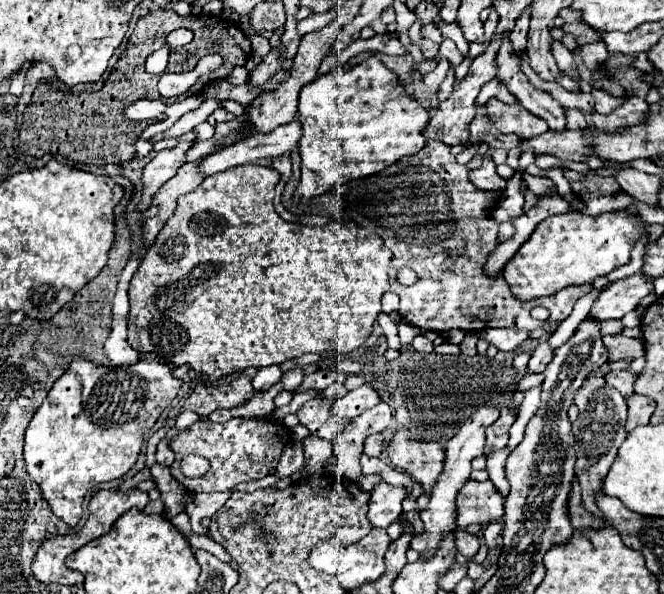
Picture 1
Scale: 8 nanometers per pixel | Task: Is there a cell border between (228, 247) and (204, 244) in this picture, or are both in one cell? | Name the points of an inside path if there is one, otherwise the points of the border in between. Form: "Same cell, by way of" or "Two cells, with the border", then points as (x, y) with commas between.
Same cell, by way of (215, 243)

